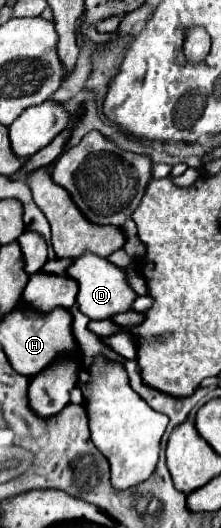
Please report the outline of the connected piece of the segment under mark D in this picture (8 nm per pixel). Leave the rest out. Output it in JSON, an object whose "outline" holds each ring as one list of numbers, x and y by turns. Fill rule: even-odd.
{"outline":[[83,253,81,257,73,259,73,263,67,267,67,277,77,281,79,293,77,293,77,305,79,311,85,313,89,319,111,319,115,313,129,311,131,303,135,301,135,291,127,285,123,269,117,265,109,263,107,259,93,255,93,253]]}

